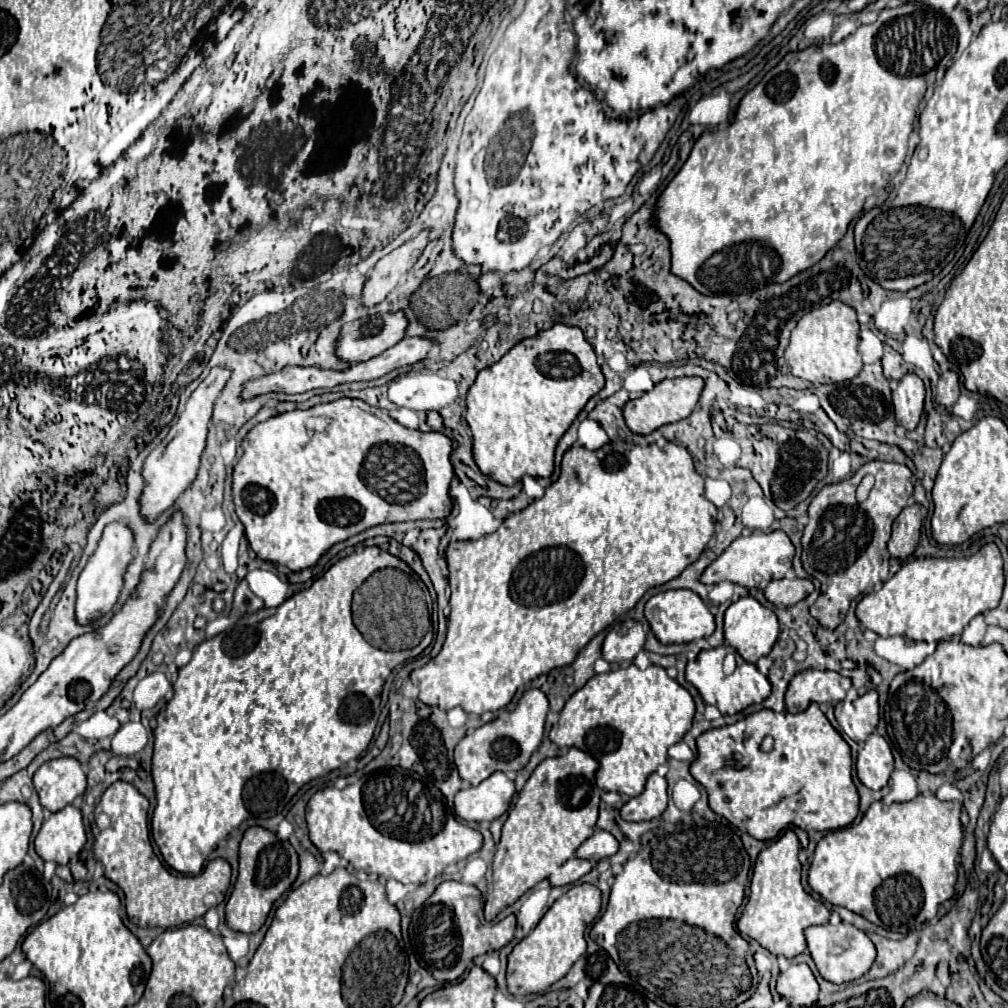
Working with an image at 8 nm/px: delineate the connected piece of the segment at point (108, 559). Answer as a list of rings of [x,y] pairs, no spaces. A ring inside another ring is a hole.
[[[123,521],[109,523],[103,529],[101,541],[95,549],[95,553],[89,557],[87,565],[83,567],[79,579],[77,579],[77,607],[75,617],[79,623],[91,623],[111,611],[111,607],[117,603],[117,597],[123,587],[123,571],[127,571],[127,563],[131,563],[131,551],[135,545],[135,533],[131,527]]]

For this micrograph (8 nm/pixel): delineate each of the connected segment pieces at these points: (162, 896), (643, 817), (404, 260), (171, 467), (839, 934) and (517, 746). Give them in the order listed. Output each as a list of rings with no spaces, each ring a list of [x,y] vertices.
[[[125,781],[113,783],[101,795],[101,801],[95,807],[95,815],[99,815],[99,811],[103,811],[103,813],[107,813],[111,817],[111,827],[105,829],[105,831],[95,833],[93,855],[103,865],[105,877],[109,881],[117,883],[123,889],[125,905],[127,905],[127,917],[129,917],[129,921],[133,925],[143,927],[143,929],[147,929],[147,927],[161,927],[161,929],[179,927],[179,925],[191,923],[197,917],[203,917],[207,909],[217,907],[225,899],[225,893],[227,893],[229,883],[231,883],[231,867],[229,867],[229,863],[225,859],[209,861],[207,867],[203,869],[203,873],[199,873],[199,875],[177,875],[177,873],[171,873],[169,869],[163,867],[159,857],[153,853],[151,841],[149,841],[149,829],[147,829],[149,801],[137,791],[135,785],[125,783]]]
[[[651,773],[641,795],[631,797],[621,807],[621,817],[625,821],[651,821],[659,817],[667,807],[667,781],[665,777]]]
[[[421,231],[415,239],[409,239],[389,255],[385,255],[371,271],[363,287],[363,305],[371,307],[381,303],[399,283],[399,277],[407,273],[429,243],[429,231]]]
[[[213,367],[211,373],[199,383],[199,387],[187,399],[183,415],[171,427],[171,431],[165,437],[165,441],[161,441],[151,451],[151,455],[147,457],[145,469],[143,469],[143,477],[145,477],[147,485],[145,485],[145,493],[141,497],[141,513],[145,515],[147,521],[153,521],[161,511],[169,509],[175,503],[175,499],[195,479],[197,469],[199,469],[199,457],[203,453],[205,439],[207,439],[207,429],[209,429],[209,423],[211,423],[213,403],[215,403],[217,395],[223,391],[223,387],[227,385],[229,377],[231,377],[231,369],[227,369],[227,367]]]
[[[827,923],[817,927],[807,927],[805,939],[819,975],[837,985],[863,977],[875,961],[875,947],[871,939],[861,929],[853,927],[851,923],[839,923],[839,925]]]
[[[529,689],[519,699],[517,707],[503,717],[475,729],[473,733],[465,735],[455,747],[455,765],[459,777],[471,785],[479,785],[495,771],[519,771],[527,765],[531,753],[539,747],[545,729],[545,717],[549,711],[549,703],[543,691]]]

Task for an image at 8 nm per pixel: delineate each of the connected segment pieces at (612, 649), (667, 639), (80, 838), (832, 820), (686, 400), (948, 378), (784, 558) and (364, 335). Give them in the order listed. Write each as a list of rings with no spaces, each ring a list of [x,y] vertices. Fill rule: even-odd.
[[[625,619],[611,627],[603,641],[603,659],[609,663],[631,663],[643,649],[645,631],[639,621]]]
[[[673,589],[673,591],[653,595],[645,605],[645,619],[649,621],[655,637],[665,645],[697,641],[697,639],[709,637],[715,631],[715,619],[709,607],[701,601],[699,595],[687,589]]]
[[[67,805],[43,821],[41,831],[35,837],[35,851],[43,861],[67,865],[71,857],[79,855],[85,841],[87,837],[81,811]]]
[[[811,703],[805,711],[793,715],[793,713],[775,713],[775,711],[767,711],[767,709],[761,709],[757,713],[751,713],[747,715],[745,719],[733,723],[733,725],[725,725],[725,727],[719,727],[719,729],[709,729],[705,733],[701,733],[697,737],[697,757],[695,761],[691,763],[689,767],[693,779],[697,783],[701,783],[701,787],[707,791],[707,797],[709,797],[709,807],[725,817],[731,825],[735,827],[745,827],[747,833],[755,839],[761,839],[761,841],[767,841],[767,839],[775,839],[783,829],[787,827],[799,827],[803,831],[833,831],[833,829],[843,829],[847,825],[851,825],[851,821],[857,817],[857,811],[859,811],[859,795],[857,795],[857,789],[853,785],[853,779],[851,779],[851,749],[849,745],[845,743],[845,739],[833,729],[833,725],[827,721],[827,717],[823,715],[823,711],[819,709],[817,703]],[[771,735],[773,737],[773,749],[771,751],[763,751],[761,749],[761,743],[763,739]]]
[[[677,377],[677,379],[665,379],[661,383],[657,383],[651,391],[647,391],[645,395],[641,395],[635,401],[629,401],[627,407],[623,407],[623,417],[627,427],[637,433],[637,435],[649,435],[655,429],[659,429],[661,425],[667,423],[675,423],[681,421],[685,417],[691,415],[691,411],[695,409],[699,395],[703,391],[703,379],[699,377]]]
[[[945,371],[939,377],[937,383],[937,393],[935,393],[935,403],[939,407],[953,407],[953,403],[959,399],[959,377],[955,371]]]
[[[753,531],[751,535],[741,535],[737,537],[701,575],[701,581],[705,585],[715,585],[721,581],[731,581],[731,583],[739,583],[747,589],[751,587],[759,587],[761,583],[769,583],[771,579],[783,579],[785,573],[791,569],[791,561],[793,561],[793,545],[789,541],[789,537],[783,531],[769,531],[769,533],[761,533],[761,531]]]
[[[399,309],[395,313],[367,315],[367,319],[357,319],[355,323],[347,323],[347,325],[341,327],[339,337],[333,343],[335,357],[339,361],[347,361],[349,365],[361,363],[361,361],[367,361],[367,359],[373,359],[375,355],[381,355],[383,351],[387,351],[389,347],[393,347],[395,343],[399,343],[405,337],[407,325],[409,325],[409,319],[403,313],[403,309]]]

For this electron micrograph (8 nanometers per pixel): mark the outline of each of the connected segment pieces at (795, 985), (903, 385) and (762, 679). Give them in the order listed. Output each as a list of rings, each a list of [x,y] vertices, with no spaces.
[[[805,963],[791,965],[777,979],[777,993],[793,1007],[813,1005],[819,995],[819,985]]]
[[[905,375],[899,381],[899,387],[893,391],[893,409],[895,409],[895,423],[913,431],[923,413],[923,399],[925,387],[917,375]]]
[[[727,645],[701,651],[695,661],[687,663],[687,671],[685,671],[685,679],[701,693],[703,701],[709,705],[715,705],[721,711],[721,715],[735,715],[753,703],[761,703],[763,699],[767,699],[767,695],[771,695],[769,679],[763,673],[759,673],[759,669],[753,663],[743,661],[737,653],[733,653],[737,659],[735,671],[731,675],[723,671],[723,659],[729,651],[731,649]]]

